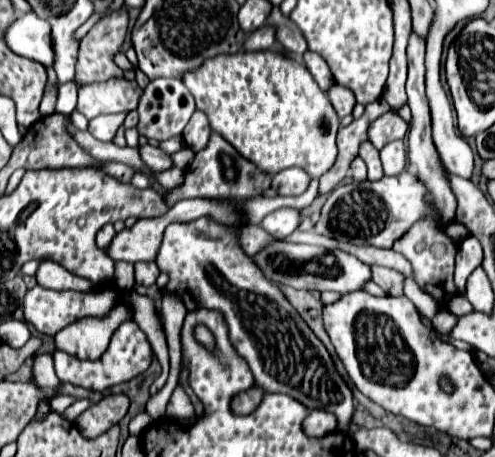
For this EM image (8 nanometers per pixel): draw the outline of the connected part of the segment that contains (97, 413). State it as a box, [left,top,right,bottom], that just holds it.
[76,395,128,439]

